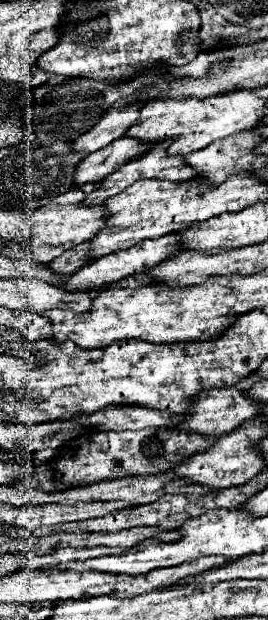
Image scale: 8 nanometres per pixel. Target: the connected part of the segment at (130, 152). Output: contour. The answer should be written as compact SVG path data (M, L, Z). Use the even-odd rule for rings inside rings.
M126 136L114 140L112 144L88 154L78 166L74 174L74 186L82 186L88 182L100 182L108 172L114 172L120 164L126 164L128 160L134 160L136 156L142 156L148 152L152 144L140 144L140 140L126 140Z

